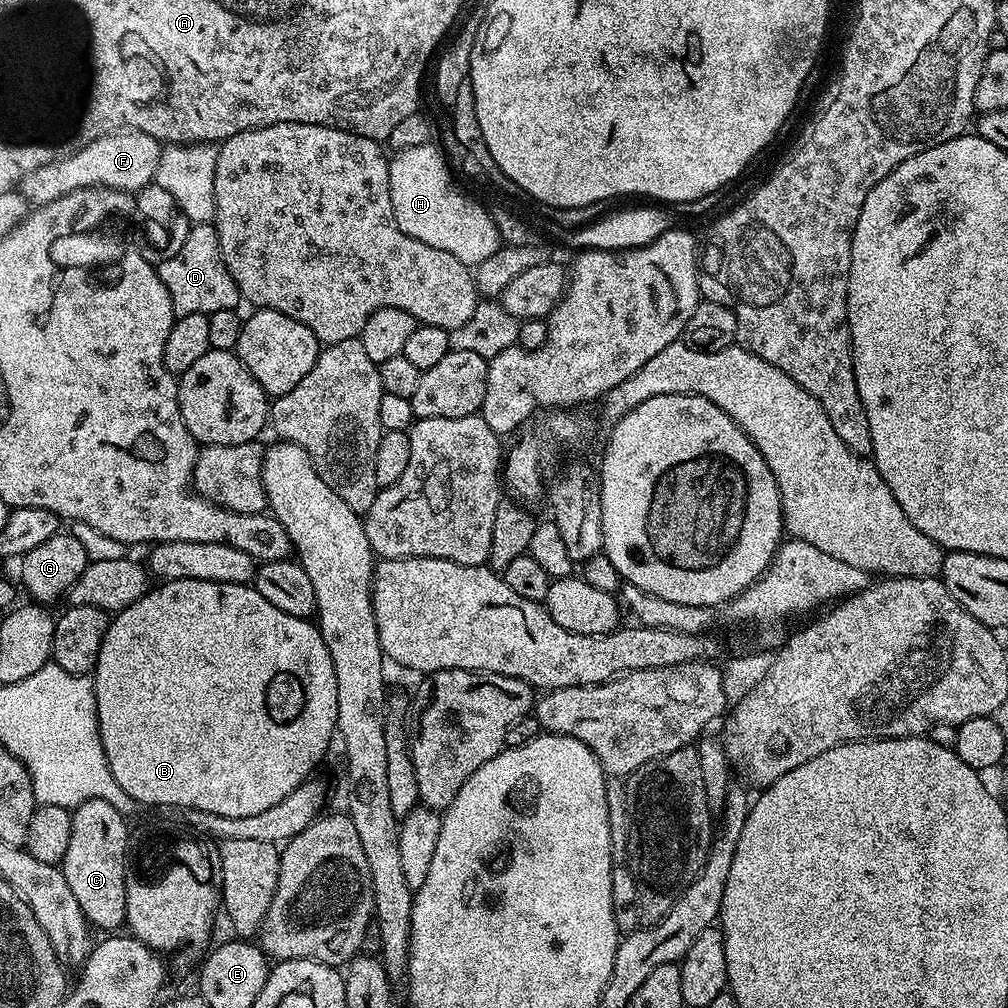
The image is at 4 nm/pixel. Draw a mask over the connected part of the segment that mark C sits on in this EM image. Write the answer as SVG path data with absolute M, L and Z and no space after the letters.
M87 800L76 808L71 809L72 825L70 826L70 843L66 845L66 854L62 861L62 871L66 882L70 885L70 891L78 901L85 921L96 928L108 928L104 930L120 930L125 927L126 921L126 886L124 875L128 865L128 842L130 828L125 813L119 812L110 802L105 800Z

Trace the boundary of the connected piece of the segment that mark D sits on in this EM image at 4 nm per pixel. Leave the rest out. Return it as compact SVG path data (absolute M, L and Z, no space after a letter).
M215 223L192 224L188 229L186 242L182 242L182 250L178 250L178 254L173 256L163 257L159 263L158 271L162 278L162 286L166 286L170 294L173 317L241 307L240 291L234 278L228 273L220 253Z

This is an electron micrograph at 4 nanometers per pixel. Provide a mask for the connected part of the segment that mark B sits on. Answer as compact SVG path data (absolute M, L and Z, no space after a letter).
M166 580L159 586L149 587L147 594L138 598L126 610L115 613L111 617L106 634L102 638L102 650L98 650L98 662L94 669L94 679L96 682L96 705L98 706L98 726L100 727L100 737L102 746L106 750L106 762L110 766L110 774L114 774L114 782L126 790L126 794L137 805L140 804L165 804L168 808L180 808L179 810L206 810L210 814L222 814L226 818L246 818L250 814L259 814L262 810L267 810L269 806L278 806L290 790L294 790L298 785L304 783L313 775L312 772L320 764L320 759L328 752L328 747L332 744L332 736L337 735L336 723L338 722L338 678L334 678L334 662L330 658L330 650L326 650L326 642L322 638L319 627L311 619L294 617L291 614L283 613L273 603L258 592L255 586L246 584L223 584L222 582L206 582L205 580Z

